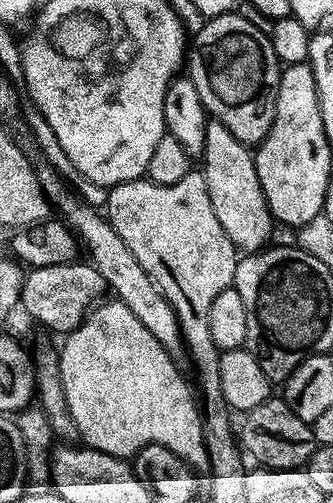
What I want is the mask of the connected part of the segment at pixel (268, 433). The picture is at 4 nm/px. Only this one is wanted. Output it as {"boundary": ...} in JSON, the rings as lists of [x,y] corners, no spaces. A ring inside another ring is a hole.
{"boundary":[[[270,398],[263,401],[259,406],[255,406],[250,412],[244,413],[242,424],[239,424],[239,444],[246,453],[249,452],[257,459],[258,465],[266,468],[301,468],[309,463],[311,454],[317,448],[317,439],[313,436],[313,429],[307,422],[303,422],[303,418],[299,418],[299,414],[295,414],[295,410],[291,410],[291,406],[284,398]]]}

